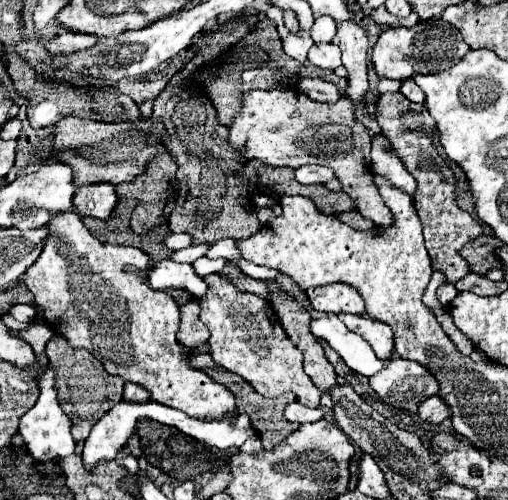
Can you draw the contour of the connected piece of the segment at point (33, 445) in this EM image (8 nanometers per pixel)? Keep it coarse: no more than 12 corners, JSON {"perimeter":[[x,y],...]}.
{"perimeter":[[51,368],[37,374],[39,400],[19,422],[39,462],[75,450]]}

